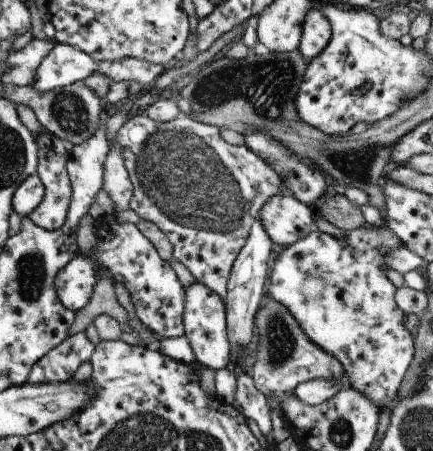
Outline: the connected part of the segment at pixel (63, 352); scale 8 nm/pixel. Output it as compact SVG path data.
M72 333L60 345L50 349L44 357L30 369L28 385L59 384L72 380L78 368L90 360L95 345L86 333Z

